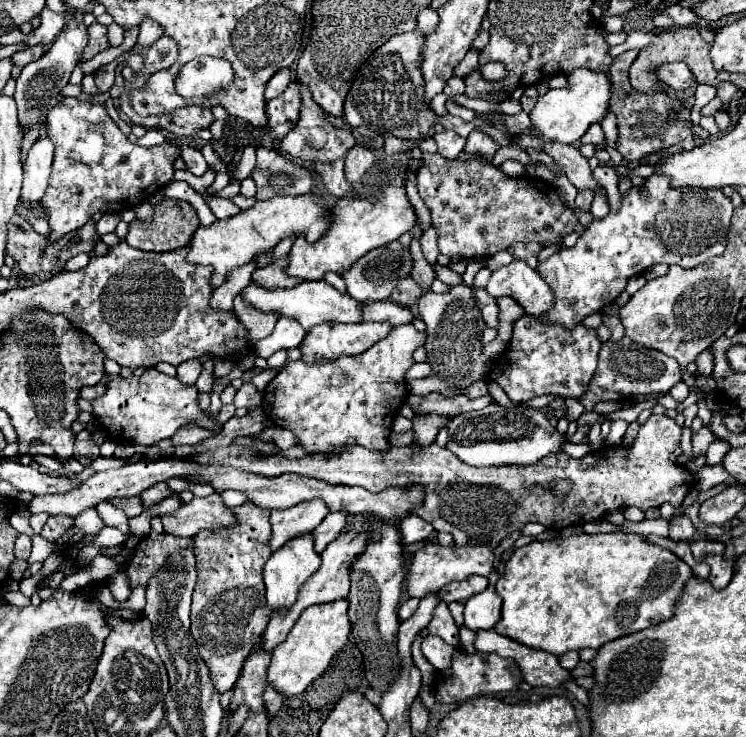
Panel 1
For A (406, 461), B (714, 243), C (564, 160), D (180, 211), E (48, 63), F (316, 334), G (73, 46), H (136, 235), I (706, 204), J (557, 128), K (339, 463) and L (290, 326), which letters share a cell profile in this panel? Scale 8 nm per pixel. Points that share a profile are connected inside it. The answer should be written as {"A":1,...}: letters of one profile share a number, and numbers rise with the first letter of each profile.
{"A":1,"B":2,"C":3,"D":4,"E":5,"F":6,"G":5,"H":4,"I":2,"J":7,"K":1,"L":8}

